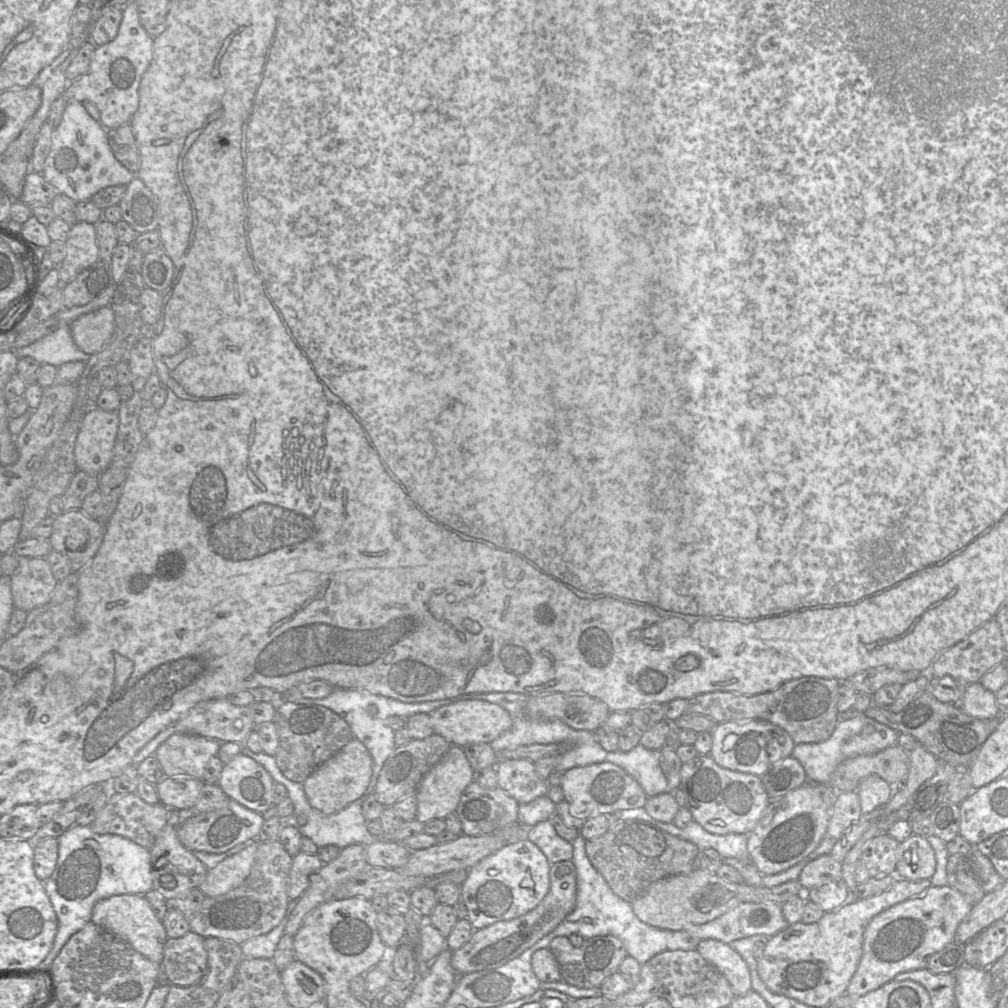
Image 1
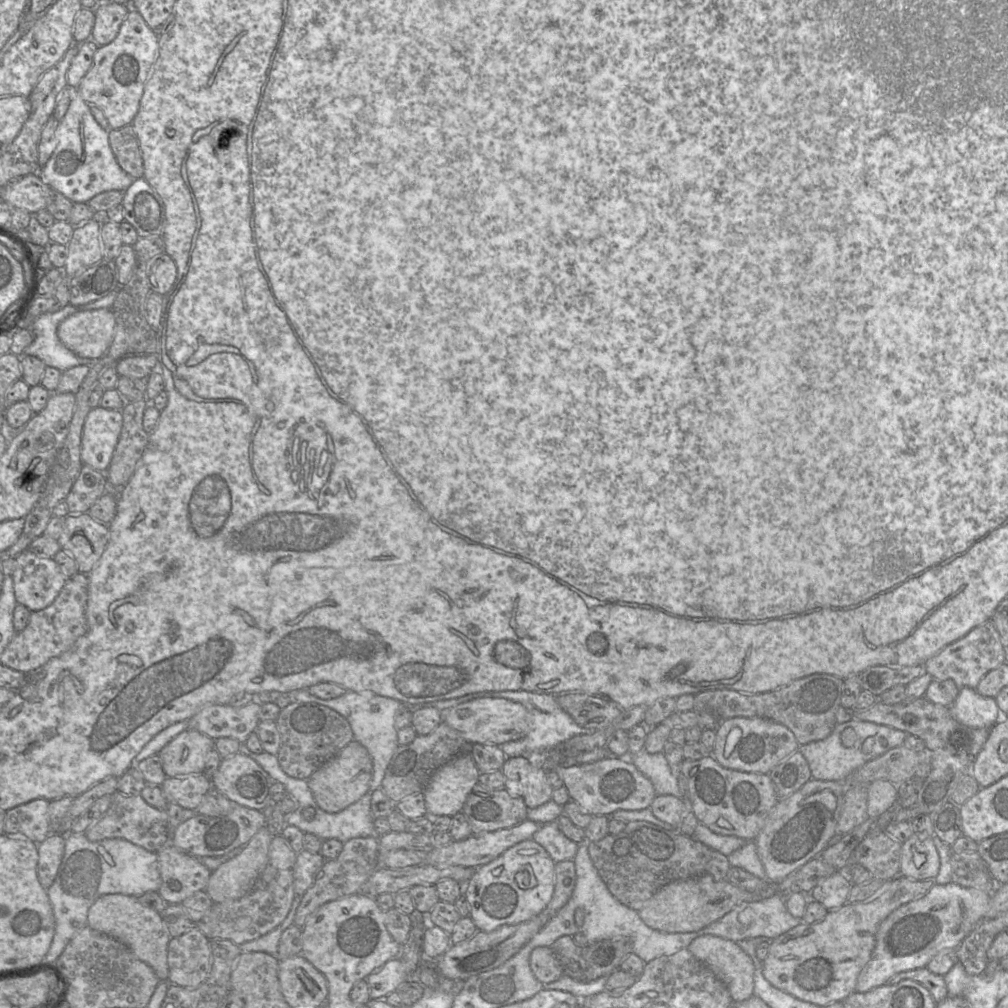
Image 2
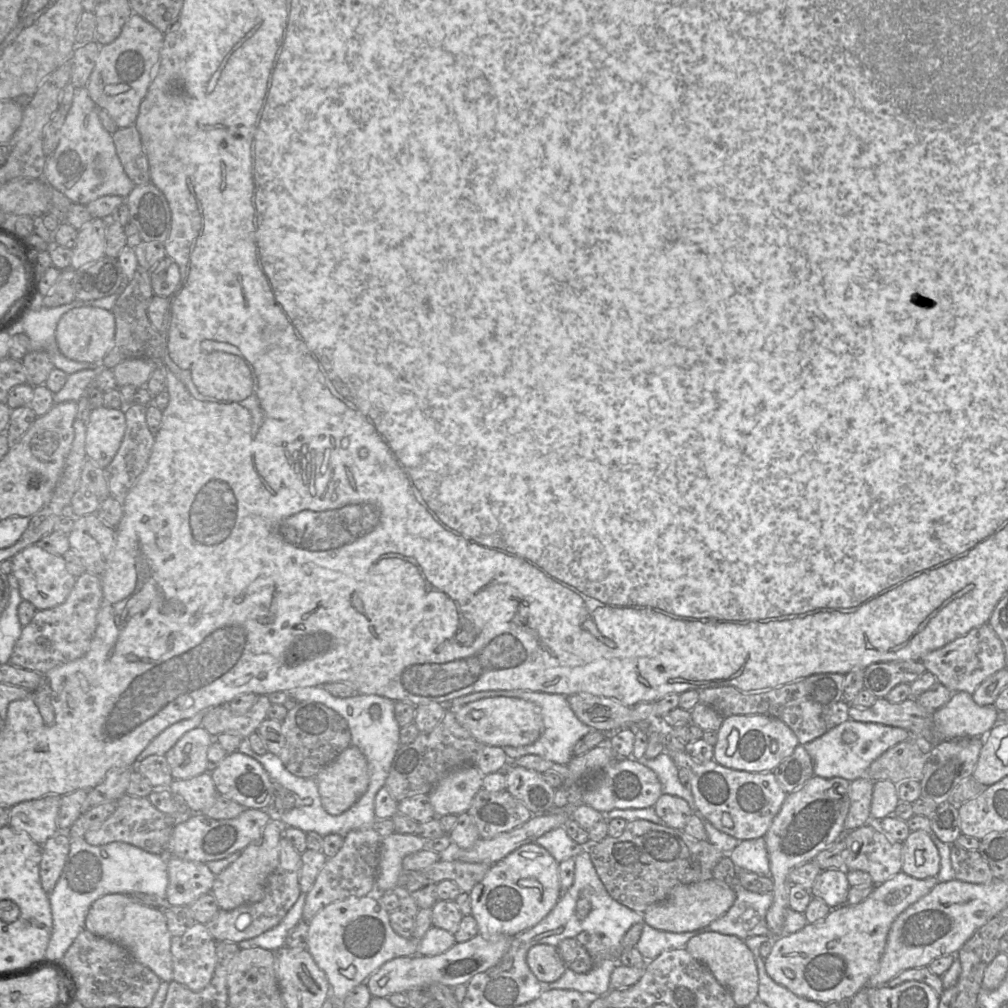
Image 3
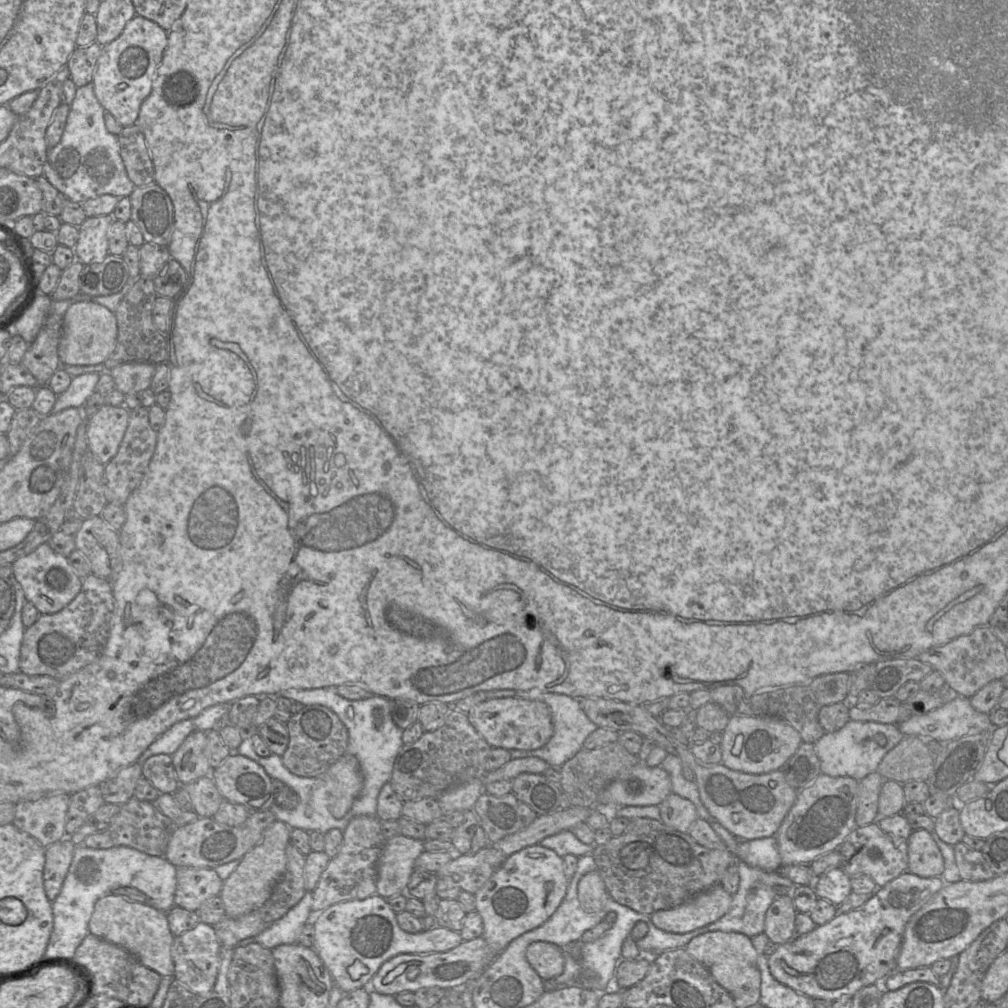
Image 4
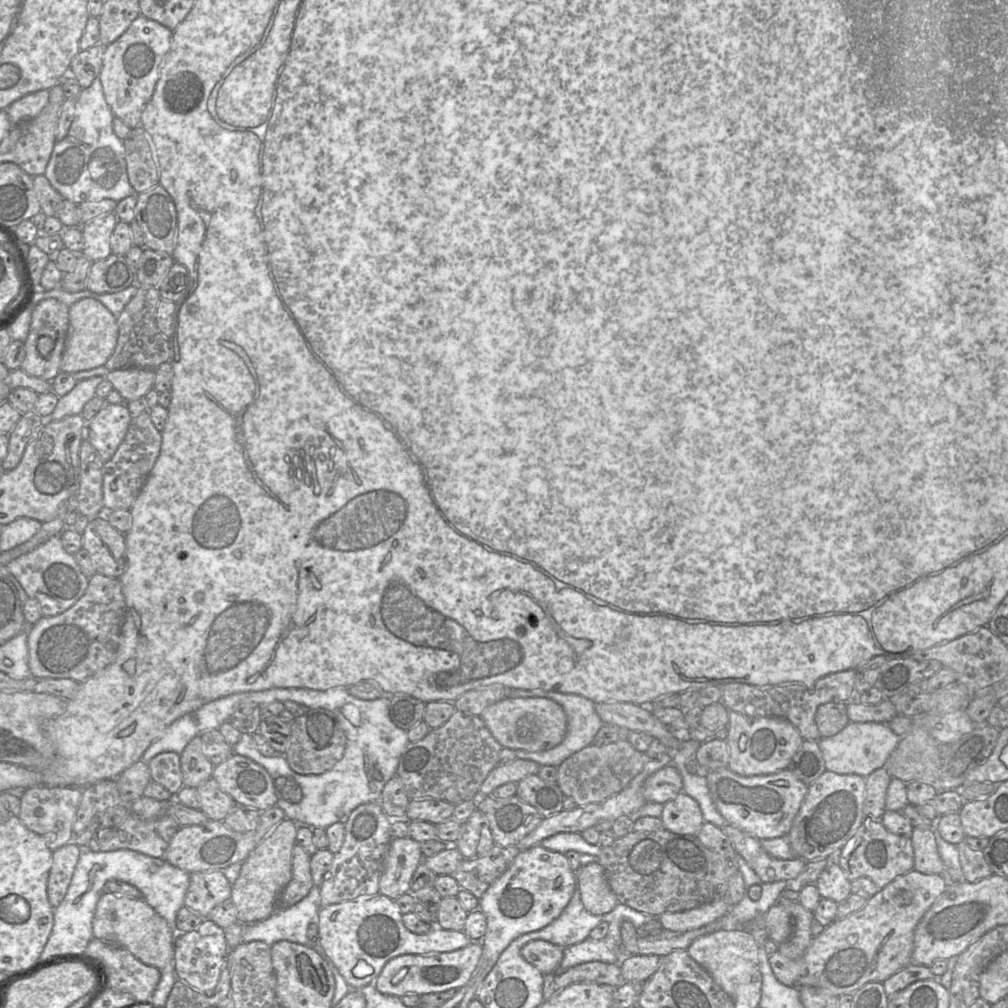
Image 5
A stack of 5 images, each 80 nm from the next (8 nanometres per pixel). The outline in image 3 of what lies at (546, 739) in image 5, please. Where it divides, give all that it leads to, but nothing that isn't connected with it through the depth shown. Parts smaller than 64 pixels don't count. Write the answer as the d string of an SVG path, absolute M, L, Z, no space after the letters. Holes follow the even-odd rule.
M515 697L482 698L456 710L455 716L476 740L487 746L520 747L534 743L544 731L539 708L532 702Z

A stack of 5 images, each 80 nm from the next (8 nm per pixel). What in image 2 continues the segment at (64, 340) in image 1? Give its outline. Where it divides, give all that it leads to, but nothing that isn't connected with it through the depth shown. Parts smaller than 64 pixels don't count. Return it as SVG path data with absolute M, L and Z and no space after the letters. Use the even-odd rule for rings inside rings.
M112 291L94 302L81 306L68 304L57 312L40 315L31 325L30 330L34 340L24 350L23 355L35 356L42 360L46 366L56 368L61 372L83 364L93 365L98 360L81 358L61 343L57 335L58 326L64 319L78 311L110 309L116 296L117 291Z

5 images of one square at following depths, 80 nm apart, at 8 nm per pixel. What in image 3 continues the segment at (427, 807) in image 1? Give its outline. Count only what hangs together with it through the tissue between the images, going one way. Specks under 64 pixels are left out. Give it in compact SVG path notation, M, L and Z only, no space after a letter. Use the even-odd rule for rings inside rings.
M474 765L447 773L428 794L436 817L460 815L470 808L476 793L482 788L483 774Z

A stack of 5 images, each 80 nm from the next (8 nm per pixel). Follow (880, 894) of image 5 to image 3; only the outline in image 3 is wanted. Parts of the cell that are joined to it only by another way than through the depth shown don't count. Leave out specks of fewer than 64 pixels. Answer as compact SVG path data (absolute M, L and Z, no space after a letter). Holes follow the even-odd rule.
M901 871L886 882L876 885L872 894L864 901L855 905L839 906L832 909L823 920L808 923L795 933L776 938L770 954L764 960L767 974L774 982L795 995L819 1002L824 1006L831 1002L851 999L878 971L887 936L894 920L905 909L928 894L938 882L936 877L916 879Z

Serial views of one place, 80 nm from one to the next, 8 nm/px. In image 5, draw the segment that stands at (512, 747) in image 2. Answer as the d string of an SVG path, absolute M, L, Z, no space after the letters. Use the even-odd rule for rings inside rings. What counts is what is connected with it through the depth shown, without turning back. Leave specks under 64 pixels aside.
M552 691L552 693L539 693L537 697L554 700L564 709L567 716L566 735L560 744L549 750L528 752L519 749L515 750L515 754L518 759L532 760L541 766L548 765L558 767L564 760L581 749L591 745L595 735L603 726L604 722L601 720L595 710L595 703L584 696L573 693Z

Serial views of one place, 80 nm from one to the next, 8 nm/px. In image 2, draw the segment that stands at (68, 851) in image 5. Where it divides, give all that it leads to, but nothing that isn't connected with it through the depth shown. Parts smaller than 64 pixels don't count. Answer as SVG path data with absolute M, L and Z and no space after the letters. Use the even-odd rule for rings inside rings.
M50 833L38 844L37 874L40 884L48 889L54 882L65 851L65 836Z

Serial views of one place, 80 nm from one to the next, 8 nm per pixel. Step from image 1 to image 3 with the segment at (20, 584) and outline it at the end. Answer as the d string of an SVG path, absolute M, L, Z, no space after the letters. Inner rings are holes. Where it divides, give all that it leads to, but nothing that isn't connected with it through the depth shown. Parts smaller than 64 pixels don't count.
M37 545L27 547L12 558L12 574L18 581L22 599L30 602L36 611L62 604L76 582L66 569L62 556L50 554Z

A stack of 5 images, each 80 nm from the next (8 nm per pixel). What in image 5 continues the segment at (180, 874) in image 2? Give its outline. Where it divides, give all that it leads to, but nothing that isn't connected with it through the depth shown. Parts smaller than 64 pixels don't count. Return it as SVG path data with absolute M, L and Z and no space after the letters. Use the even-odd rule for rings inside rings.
M222 871L195 872L190 874L184 906L206 919L213 908L230 897L231 884Z

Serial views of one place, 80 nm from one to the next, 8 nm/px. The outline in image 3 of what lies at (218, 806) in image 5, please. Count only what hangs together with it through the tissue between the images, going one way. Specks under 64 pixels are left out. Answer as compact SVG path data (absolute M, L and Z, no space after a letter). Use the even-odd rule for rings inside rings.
M209 772L187 780L173 780L169 791L182 796L193 814L204 814L214 804L218 795Z

